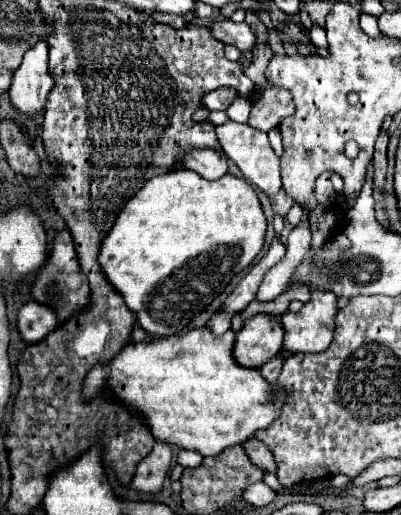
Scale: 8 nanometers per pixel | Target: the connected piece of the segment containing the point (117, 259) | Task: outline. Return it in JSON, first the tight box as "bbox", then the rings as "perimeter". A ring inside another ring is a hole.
{"bbox":[98,171,266,337],"perimeter":[[[170,171],[146,181],[146,185],[124,203],[112,229],[100,243],[98,263],[108,283],[122,295],[128,309],[136,313],[138,325],[152,337],[168,337],[184,331],[192,317],[204,311],[212,299],[224,291],[230,279],[254,261],[264,245],[264,233],[266,217],[258,195],[244,179],[224,175],[216,181],[208,181],[192,171]],[[188,275],[200,281],[200,293],[182,289],[184,283],[188,285]]]}

